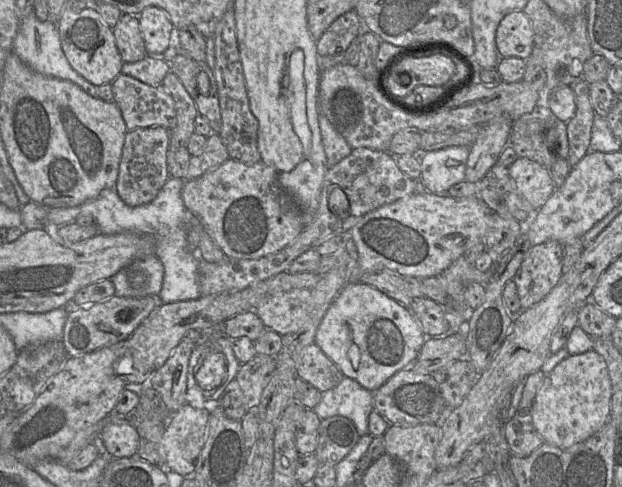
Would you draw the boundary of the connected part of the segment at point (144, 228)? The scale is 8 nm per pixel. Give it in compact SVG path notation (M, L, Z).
M169 177L155 199L147 204L131 207L119 197L116 188L103 189L90 201L75 207L47 208L47 223L61 226L81 215L92 216L94 226L104 235L133 232L153 240L154 254L164 267L164 279L158 295L160 304L194 300L201 297L198 283L199 260L189 250L186 239L188 231L188 210L182 199L184 179Z

